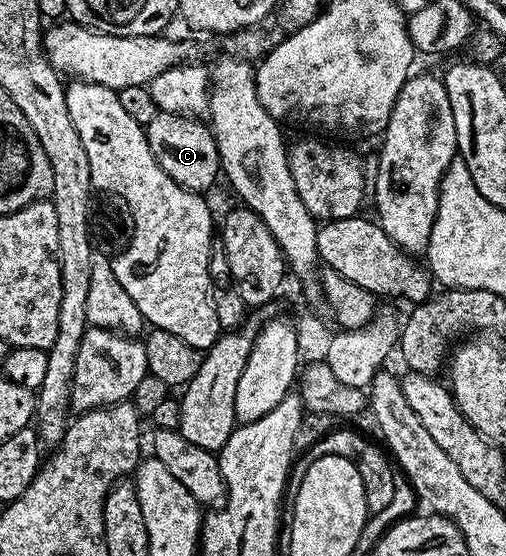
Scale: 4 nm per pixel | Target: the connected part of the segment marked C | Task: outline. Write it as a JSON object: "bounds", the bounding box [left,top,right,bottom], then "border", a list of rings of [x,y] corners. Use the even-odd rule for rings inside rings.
{"bounds":[145,111,220,195],"border":[[[160,111],[153,123],[146,125],[145,132],[149,151],[153,151],[153,159],[157,159],[161,171],[165,171],[173,183],[185,187],[190,193],[203,195],[215,180],[220,180],[217,143],[210,128],[200,118]]]}

